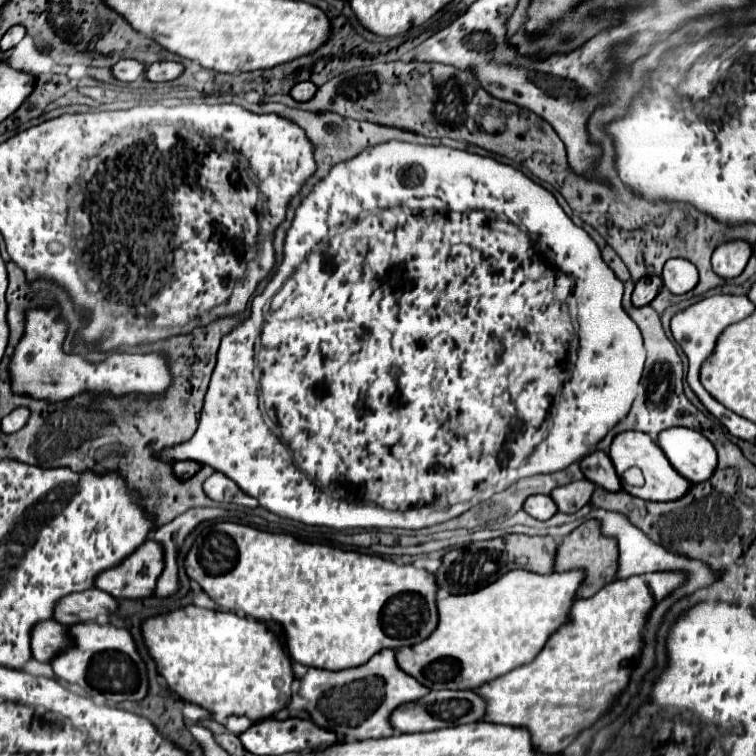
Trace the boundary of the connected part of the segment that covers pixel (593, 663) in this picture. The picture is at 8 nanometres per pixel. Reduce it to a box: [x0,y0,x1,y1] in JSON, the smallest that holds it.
[473,573,683,755]

